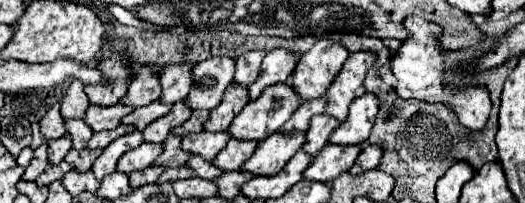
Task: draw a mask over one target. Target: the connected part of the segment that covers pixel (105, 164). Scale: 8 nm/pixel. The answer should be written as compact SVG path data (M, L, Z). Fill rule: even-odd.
M135 130L135 132L131 132L131 134L125 134L125 136L117 138L117 140L113 140L113 142L101 152L101 156L93 162L91 172L97 176L97 180L103 180L103 176L115 172L115 166L117 166L119 156L125 154L127 150L131 150L131 148L137 148L141 142L143 142L143 134L141 134L139 130Z

